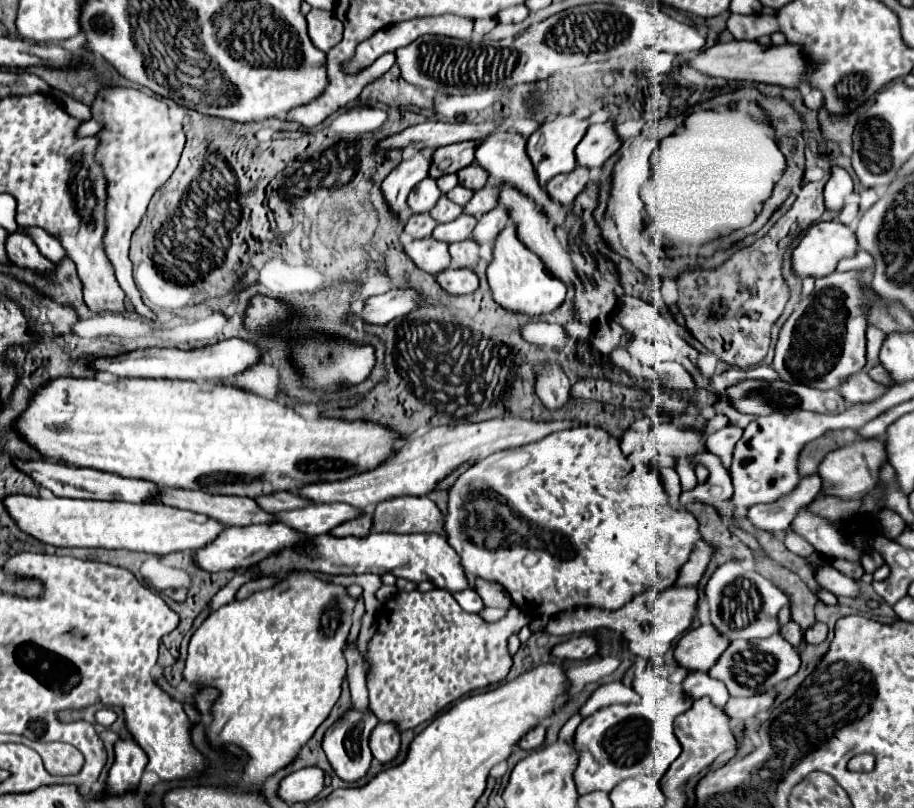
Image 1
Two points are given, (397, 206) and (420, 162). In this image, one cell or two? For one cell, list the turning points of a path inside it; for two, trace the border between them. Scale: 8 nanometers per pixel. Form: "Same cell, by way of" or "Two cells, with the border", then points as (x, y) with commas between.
Same cell, by way of (400, 199), (415, 175)

